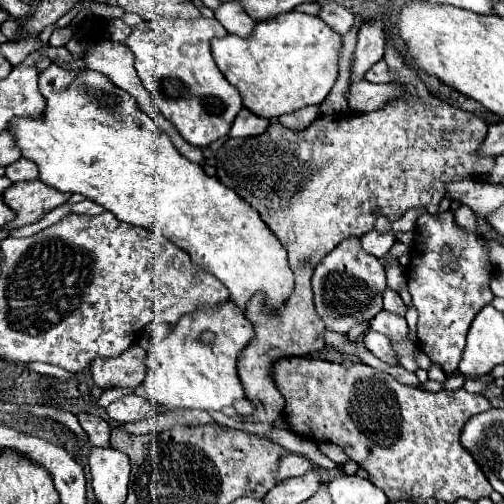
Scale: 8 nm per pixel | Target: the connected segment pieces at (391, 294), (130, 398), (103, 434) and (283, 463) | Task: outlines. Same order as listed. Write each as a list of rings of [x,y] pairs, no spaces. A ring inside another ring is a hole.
[[[385,289],[385,291],[383,291],[383,305],[385,305],[385,309],[391,311],[391,313],[405,315],[405,311],[407,311],[403,299],[401,299],[399,293],[393,291],[393,289]]]
[[[129,393],[117,401],[113,401],[107,407],[107,413],[111,419],[119,423],[129,423],[129,421],[139,421],[151,411],[151,403],[145,401],[139,393]]]
[[[79,413],[77,415],[79,425],[87,431],[91,445],[99,445],[99,447],[109,447],[109,423],[97,415],[89,415],[89,413]]]
[[[287,453],[281,461],[279,461],[279,469],[277,469],[277,483],[289,479],[289,477],[299,477],[305,475],[309,469],[313,467],[313,463],[297,453]]]

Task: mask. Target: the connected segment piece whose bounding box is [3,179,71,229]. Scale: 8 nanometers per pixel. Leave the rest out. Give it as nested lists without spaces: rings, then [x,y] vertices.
[[[27,181],[27,183],[13,183],[5,193],[3,201],[7,207],[15,211],[15,219],[7,223],[7,229],[23,227],[29,223],[35,223],[43,219],[51,209],[67,203],[71,193],[57,191],[45,183],[37,181]]]

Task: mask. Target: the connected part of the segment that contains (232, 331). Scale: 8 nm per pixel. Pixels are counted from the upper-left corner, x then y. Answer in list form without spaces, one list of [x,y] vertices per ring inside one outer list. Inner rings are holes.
[[[227,301],[223,307],[211,311],[195,311],[193,315],[183,315],[165,339],[153,337],[147,351],[147,377],[145,377],[145,397],[155,399],[159,409],[205,409],[221,411],[223,407],[233,407],[235,401],[245,399],[245,389],[237,375],[237,355],[249,345],[255,331],[245,313]],[[203,331],[213,331],[213,343],[201,343],[199,335]]]

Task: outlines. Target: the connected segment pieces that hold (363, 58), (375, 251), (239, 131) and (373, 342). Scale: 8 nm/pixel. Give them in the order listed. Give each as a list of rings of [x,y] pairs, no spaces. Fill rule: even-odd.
[[[379,21],[361,25],[357,35],[357,47],[353,51],[351,79],[365,79],[369,67],[373,67],[379,59],[383,59],[383,51],[385,51],[383,25]]]
[[[373,229],[373,231],[369,231],[369,233],[365,233],[365,235],[361,237],[363,249],[365,249],[367,253],[375,255],[375,257],[383,257],[383,255],[393,247],[393,243],[395,243],[393,231],[379,233],[377,229]]]
[[[241,109],[239,115],[233,121],[233,127],[229,131],[229,137],[233,139],[245,139],[245,137],[253,137],[253,135],[261,135],[265,133],[269,127],[267,119],[261,119],[257,115],[253,115],[247,109]]]
[[[367,331],[365,337],[363,337],[363,341],[365,341],[367,349],[369,349],[375,357],[379,357],[381,361],[391,361],[393,351],[391,351],[391,343],[389,343],[389,339],[387,339],[385,335],[381,335],[381,333],[377,333],[377,331]]]

